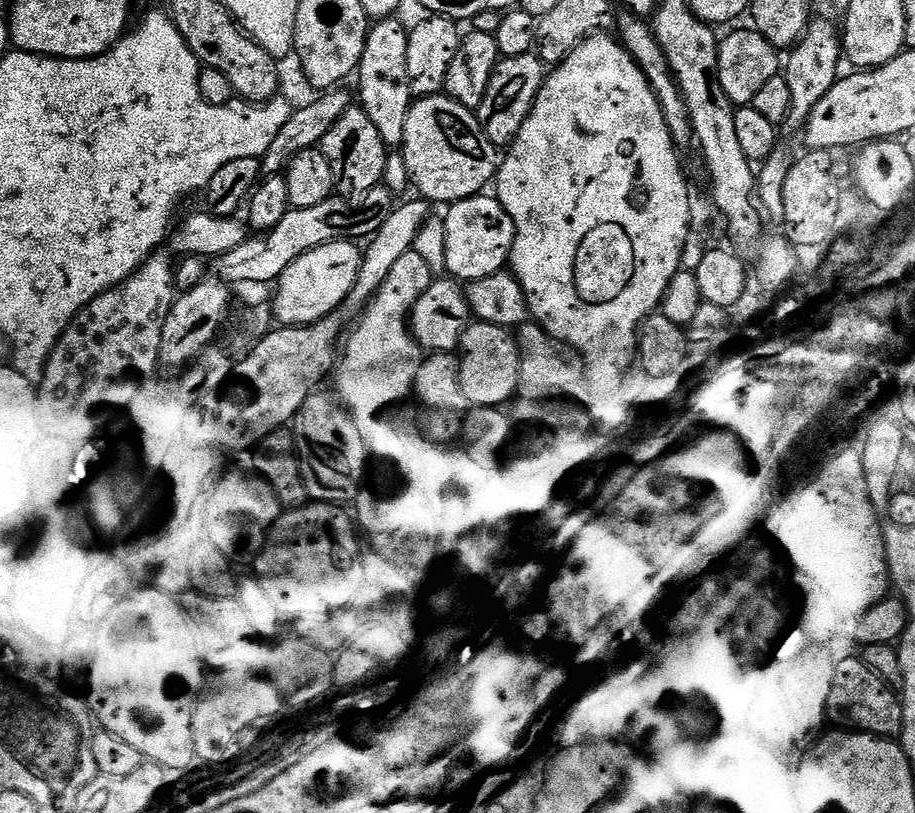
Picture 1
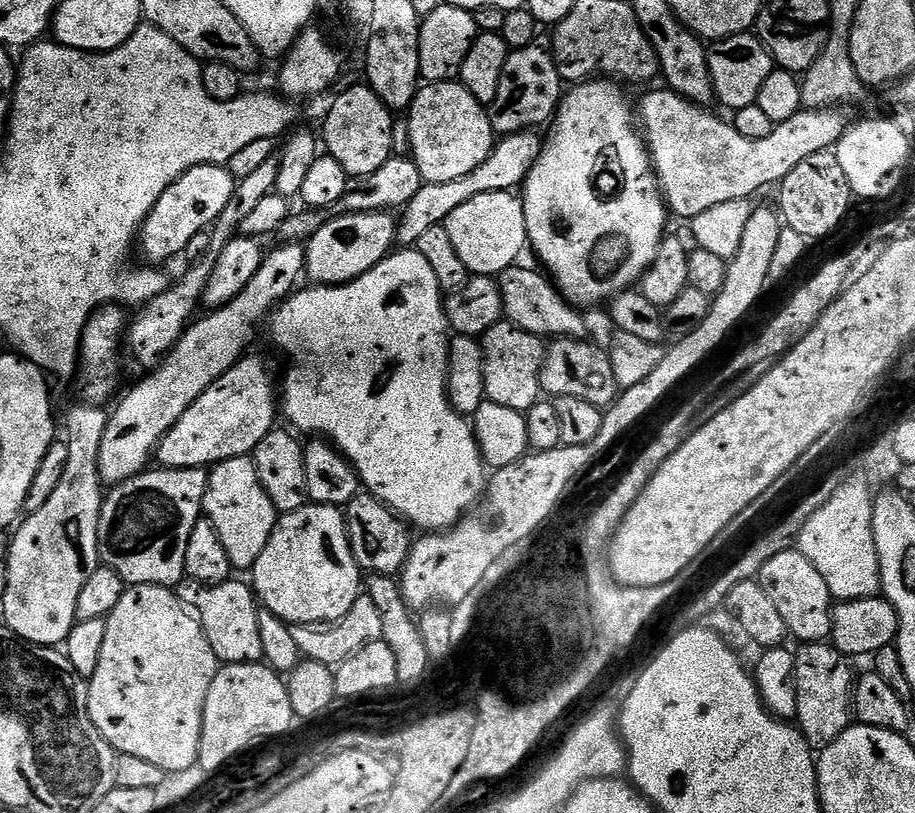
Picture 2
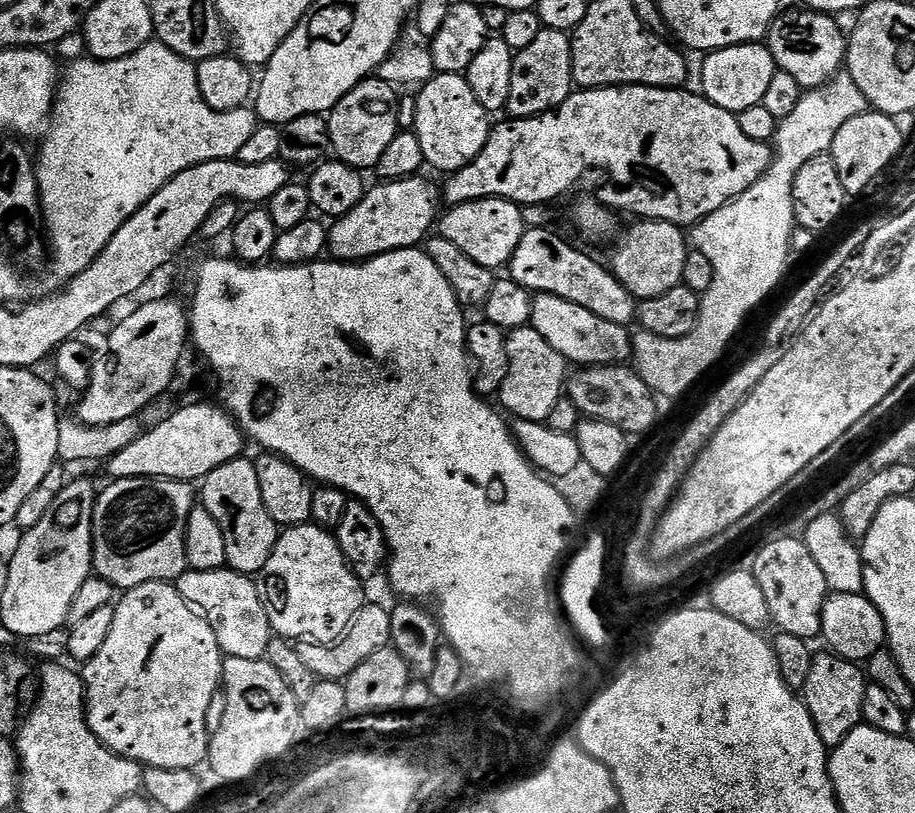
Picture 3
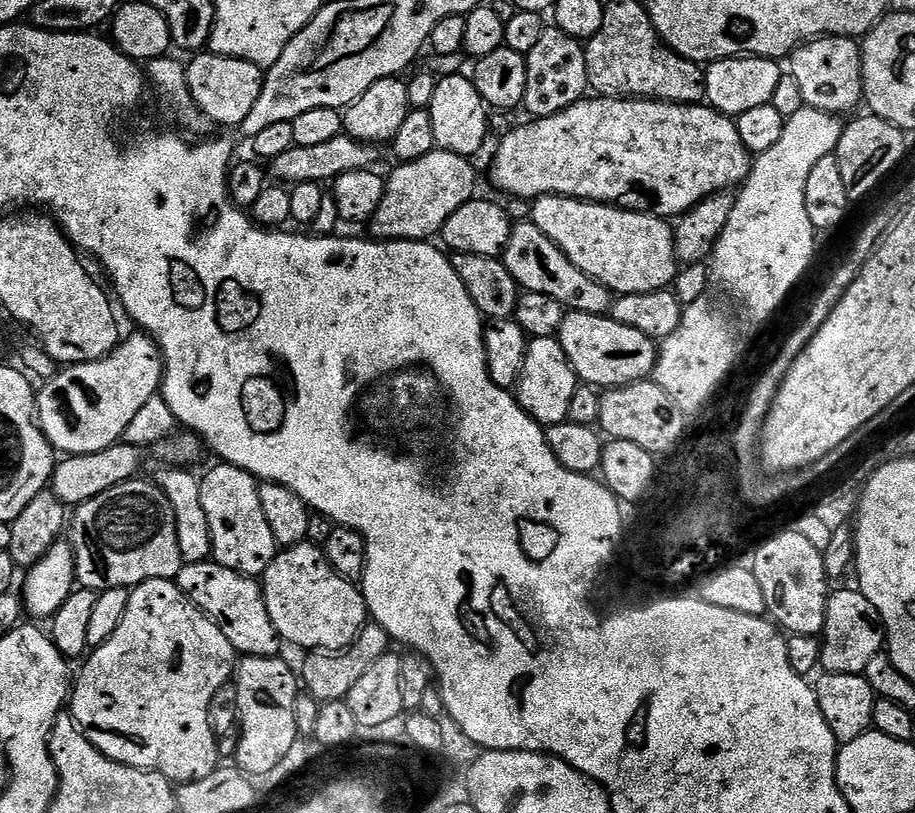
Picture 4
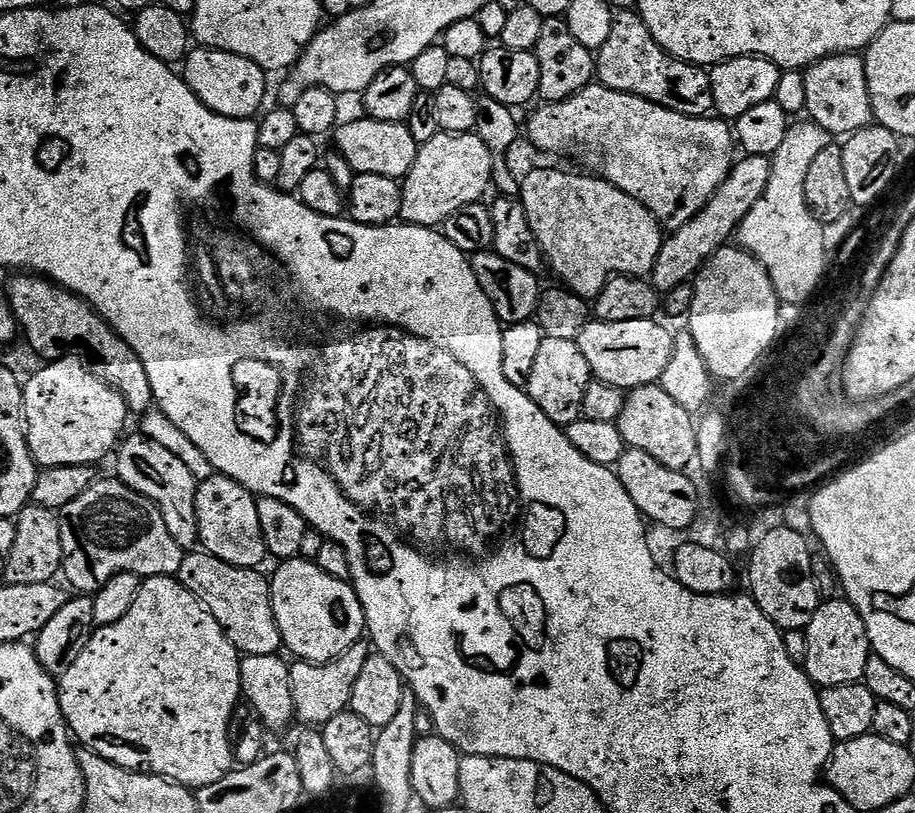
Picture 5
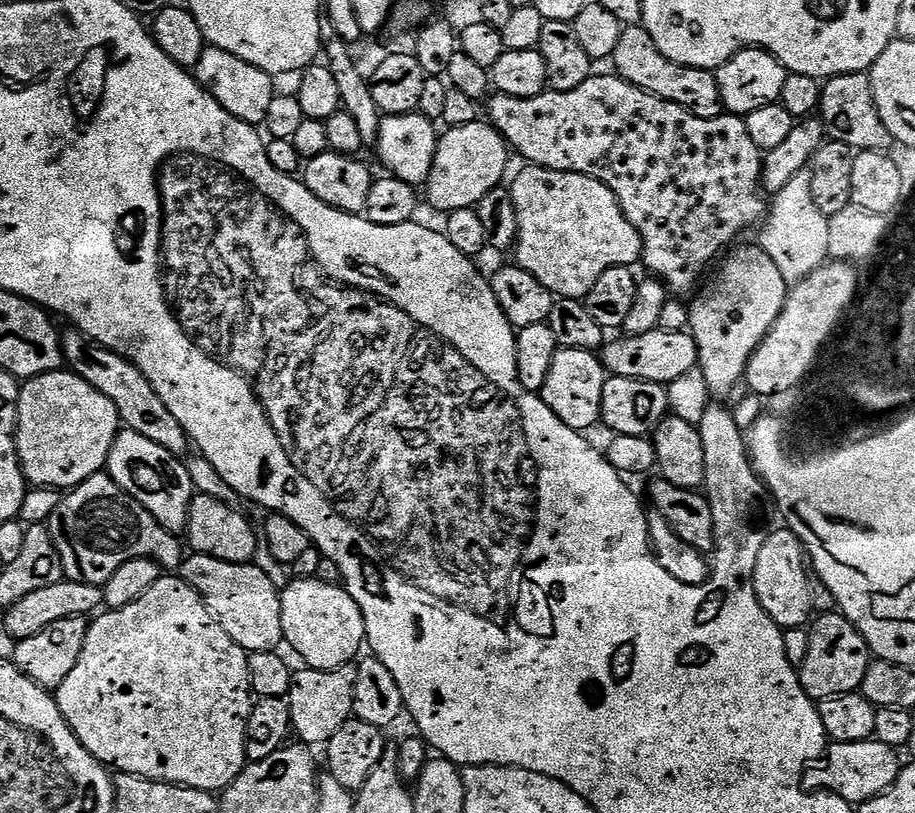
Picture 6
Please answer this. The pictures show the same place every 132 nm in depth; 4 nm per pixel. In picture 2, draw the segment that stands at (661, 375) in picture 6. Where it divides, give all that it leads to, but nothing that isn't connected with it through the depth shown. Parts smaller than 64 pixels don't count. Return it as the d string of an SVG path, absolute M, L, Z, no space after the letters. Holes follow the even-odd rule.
M513 266L498 277L504 316L514 326L541 338L580 338L585 335L581 313L565 300L560 289L543 271Z

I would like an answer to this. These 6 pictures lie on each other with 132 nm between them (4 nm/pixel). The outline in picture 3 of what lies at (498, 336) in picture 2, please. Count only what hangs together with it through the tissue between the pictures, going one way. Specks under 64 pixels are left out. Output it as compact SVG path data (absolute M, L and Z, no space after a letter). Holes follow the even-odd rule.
M532 327L513 328L507 333L508 338L508 369L506 382L502 382L498 393L499 407L509 417L526 422L543 424L550 418L550 410L566 392L566 361L538 330Z

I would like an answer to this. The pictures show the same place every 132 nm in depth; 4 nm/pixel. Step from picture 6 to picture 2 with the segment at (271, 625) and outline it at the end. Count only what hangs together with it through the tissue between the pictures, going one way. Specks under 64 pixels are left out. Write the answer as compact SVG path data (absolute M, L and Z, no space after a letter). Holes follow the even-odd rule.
M239 578L221 584L188 582L178 592L181 604L199 620L200 629L206 634L217 661L224 664L254 664L264 660L258 597L245 581L244 584Z

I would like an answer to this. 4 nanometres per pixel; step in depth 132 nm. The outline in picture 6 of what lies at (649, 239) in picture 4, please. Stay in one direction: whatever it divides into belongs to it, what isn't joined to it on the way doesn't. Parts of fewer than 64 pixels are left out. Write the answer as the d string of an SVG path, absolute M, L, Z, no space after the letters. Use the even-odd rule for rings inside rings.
M524 166L516 181L510 184L510 191L516 207L515 263L522 270L534 274L534 278L538 278L538 282L557 297L581 299L594 290L594 282L598 282L606 270L626 268L641 259L644 244L640 240L640 231L626 218L615 194L593 176Z

